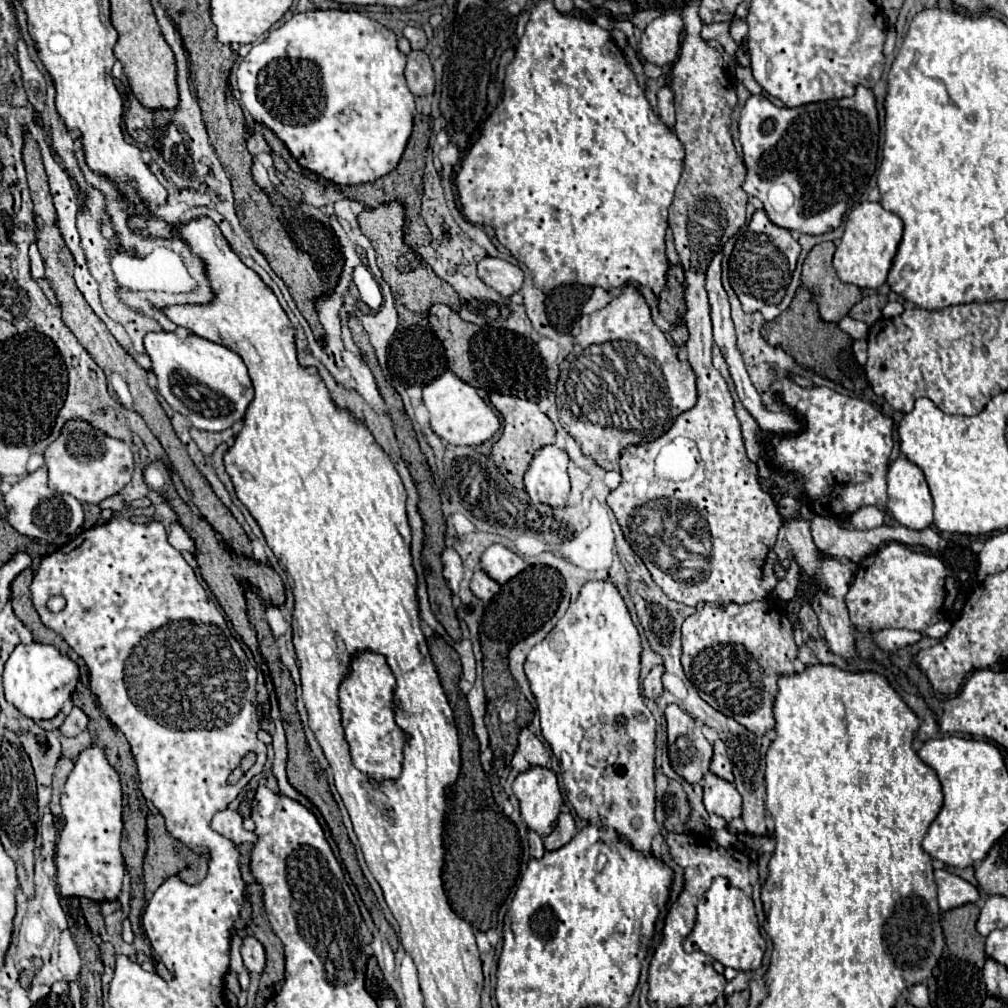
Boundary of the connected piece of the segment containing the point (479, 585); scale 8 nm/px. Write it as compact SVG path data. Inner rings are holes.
M477 569L475 573L473 573L473 579L471 579L471 591L473 591L473 595L477 597L477 599L481 599L481 601L489 601L489 599L493 599L493 595L499 591L499 585L485 573L485 571L481 571L481 569Z

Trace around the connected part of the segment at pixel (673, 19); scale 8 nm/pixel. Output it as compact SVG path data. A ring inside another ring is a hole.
M669 13L653 19L643 31L639 43L639 51L643 59L659 67L673 63L679 53L681 31L683 31L683 19L677 13Z

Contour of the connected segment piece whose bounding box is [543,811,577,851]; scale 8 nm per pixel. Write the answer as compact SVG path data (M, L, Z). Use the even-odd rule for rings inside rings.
M563 811L559 815L559 821L557 821L557 827L553 829L553 833L543 839L545 849L547 851L555 851L555 849L567 845L573 839L575 833L577 833L577 827L575 827L575 821L573 821L571 813L569 811Z

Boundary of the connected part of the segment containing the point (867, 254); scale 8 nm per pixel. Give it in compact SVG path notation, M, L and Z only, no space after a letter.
M863 201L847 217L845 233L833 255L833 269L837 271L843 283L851 283L861 289L863 287L877 289L887 281L887 273L893 265L893 257L901 243L901 235L903 221L895 213L885 211L879 203Z

